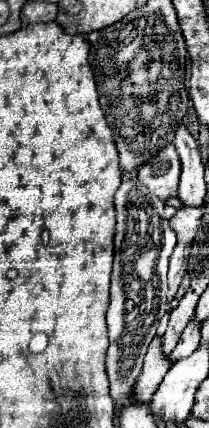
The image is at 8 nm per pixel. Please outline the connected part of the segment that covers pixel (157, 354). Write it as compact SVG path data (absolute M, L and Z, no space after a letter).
M155 335L155 339L149 345L149 351L145 355L143 369L141 369L141 373L139 373L139 377L137 377L135 385L133 385L131 399L135 403L149 403L151 395L157 391L159 383L163 381L165 373L171 367L171 363L169 363L167 355L163 353L161 345L163 345L163 337Z

